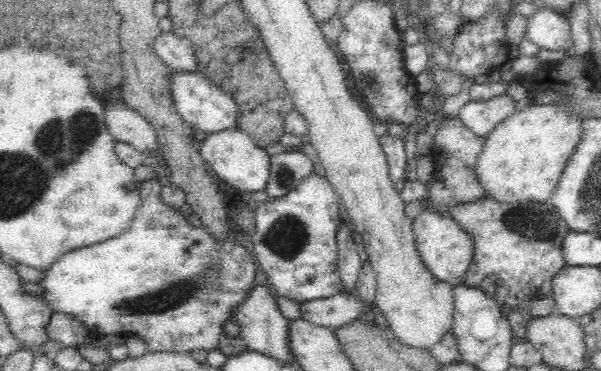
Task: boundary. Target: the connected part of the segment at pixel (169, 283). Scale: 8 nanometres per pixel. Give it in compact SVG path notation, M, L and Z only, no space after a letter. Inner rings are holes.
M151 178L145 180L140 185L140 202L135 217L125 233L119 233L117 237L110 237L99 244L93 244L91 247L84 247L67 253L67 257L63 257L59 263L51 265L51 269L47 269L45 279L41 281L41 286L47 290L43 299L54 307L55 313L69 313L75 319L81 321L92 334L92 338L100 338L107 335L134 335L145 341L148 353L154 352L176 352L181 354L191 354L197 351L215 351L219 350L220 344L225 335L225 321L232 320L236 312L248 301L254 289L259 287L255 277L257 275L257 262L253 253L247 251L247 247L241 243L237 243L232 236L224 238L216 238L198 224L195 219L183 215L179 211L179 207L173 207L169 203L165 203L165 199L161 197L161 193L168 190L168 185L160 178Z

